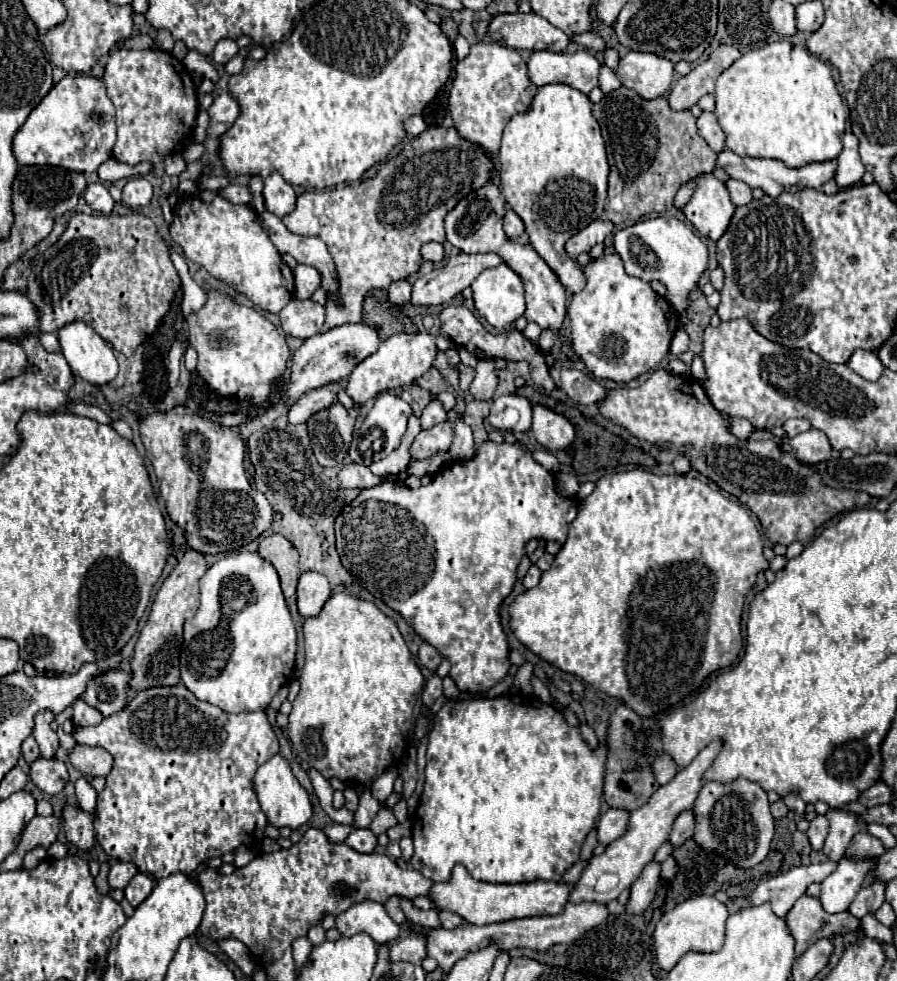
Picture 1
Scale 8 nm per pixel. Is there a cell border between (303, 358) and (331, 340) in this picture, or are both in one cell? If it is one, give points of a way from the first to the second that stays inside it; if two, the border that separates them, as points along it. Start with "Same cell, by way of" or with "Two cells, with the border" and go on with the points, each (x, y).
Same cell, by way of (316, 345)

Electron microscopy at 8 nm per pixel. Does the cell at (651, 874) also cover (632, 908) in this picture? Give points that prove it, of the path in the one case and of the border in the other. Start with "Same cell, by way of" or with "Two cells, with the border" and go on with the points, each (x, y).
Same cell, by way of (641, 891)

